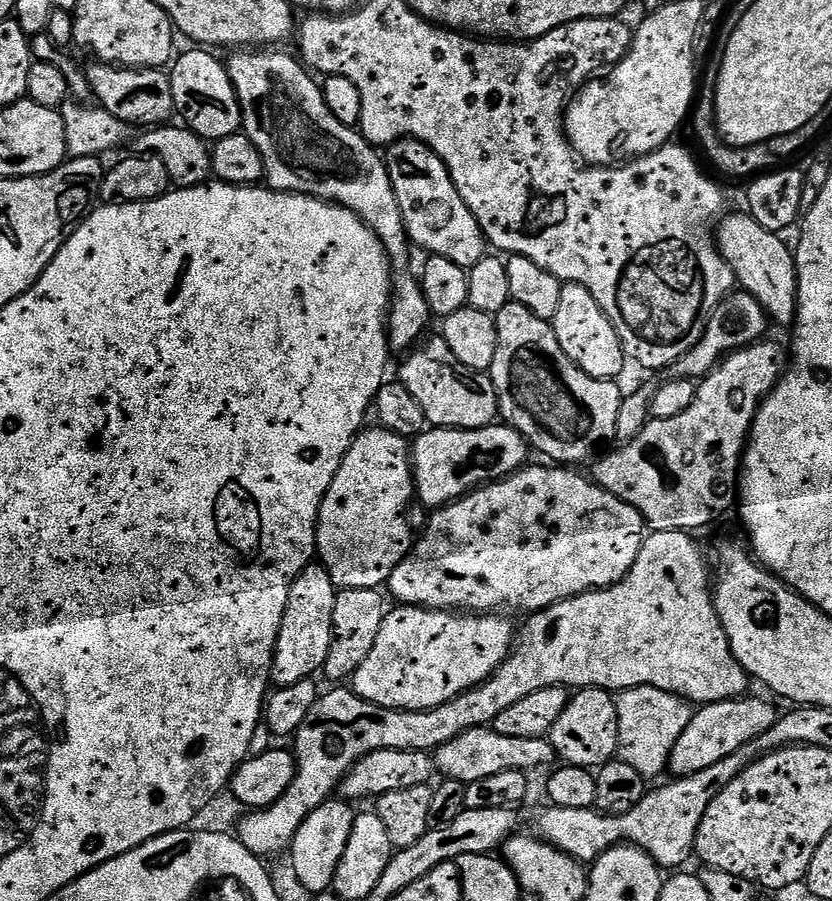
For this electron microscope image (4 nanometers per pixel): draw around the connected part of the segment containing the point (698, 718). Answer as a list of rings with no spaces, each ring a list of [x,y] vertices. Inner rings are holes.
[[[748,694],[739,700],[723,700],[697,707],[692,713],[686,730],[683,730],[682,736],[674,744],[667,771],[676,778],[698,774],[698,770],[706,770],[714,766],[714,762],[722,762],[730,758],[734,750],[766,734],[766,730],[774,726],[778,715],[778,709],[771,704],[773,701],[768,700],[755,700],[752,694]]]

